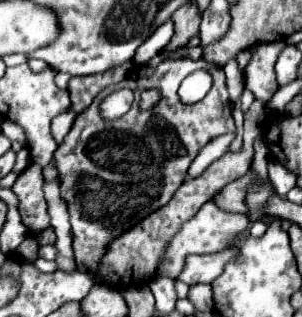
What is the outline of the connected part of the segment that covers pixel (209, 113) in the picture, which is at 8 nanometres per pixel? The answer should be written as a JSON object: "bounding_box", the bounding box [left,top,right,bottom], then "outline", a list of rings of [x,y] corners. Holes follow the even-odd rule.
{"bounding_box":[53,58,237,284],"outline":[[[203,58],[197,62],[193,62],[193,60],[163,60],[159,66],[135,66],[133,72],[125,80],[99,92],[99,96],[95,96],[93,104],[81,116],[75,116],[73,128],[69,130],[63,144],[59,144],[59,148],[53,154],[53,164],[55,164],[57,174],[59,174],[61,198],[65,200],[67,210],[69,210],[71,234],[75,240],[73,252],[75,252],[77,270],[91,276],[93,284],[101,284],[101,280],[97,278],[99,268],[101,268],[101,258],[105,256],[111,240],[121,236],[123,230],[135,226],[137,220],[143,220],[147,214],[165,206],[171,200],[171,196],[175,194],[175,190],[183,184],[183,180],[187,176],[187,168],[193,162],[193,158],[197,156],[197,152],[213,138],[223,136],[223,134],[233,134],[235,130],[237,128],[235,128],[233,114],[231,114],[231,100],[229,100],[227,86],[225,86],[225,72],[223,72],[223,68],[219,68],[215,64],[207,64],[207,60],[203,60]],[[199,68],[211,72],[213,88],[201,102],[183,104],[179,100],[177,88],[191,72],[195,72]],[[121,88],[131,88],[135,94],[135,102],[133,102],[131,110],[127,114],[123,114],[119,120],[105,122],[103,118],[99,118],[99,112],[97,112],[99,104],[107,94],[121,90]],[[147,88],[159,88],[163,98],[159,100],[159,104],[155,108],[141,112],[139,110],[139,94]]]}

